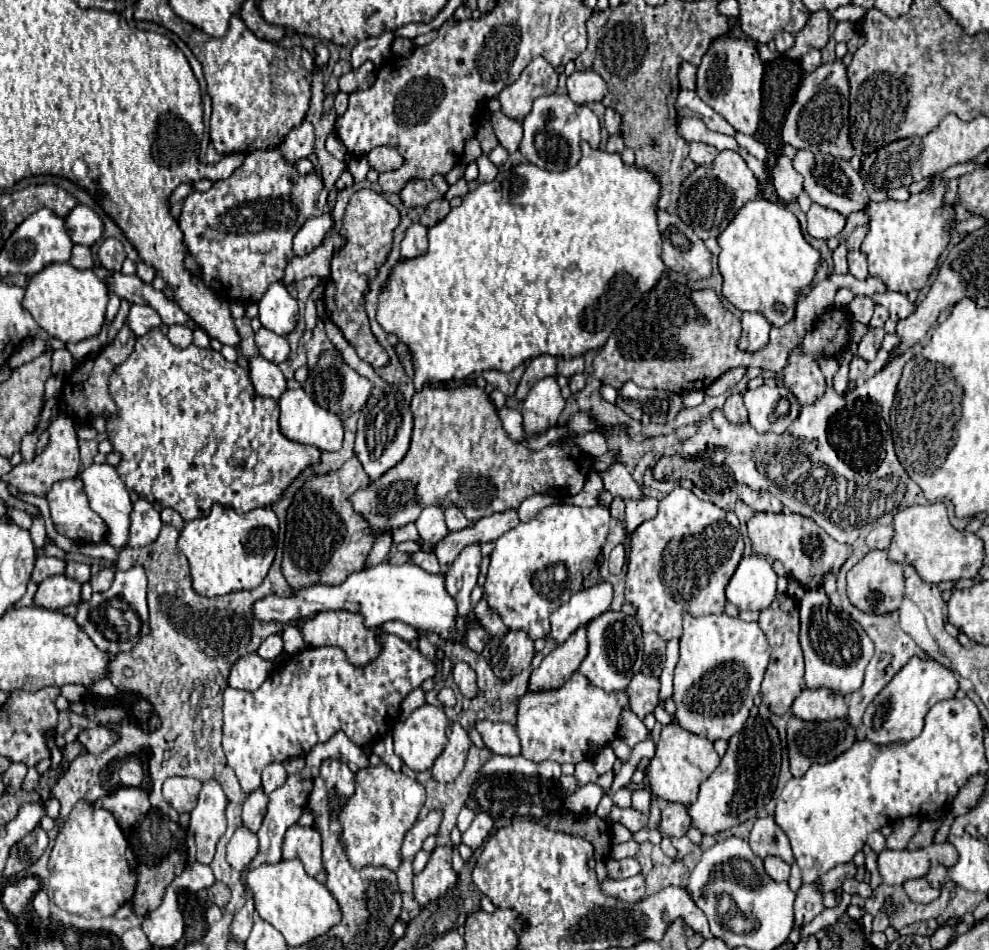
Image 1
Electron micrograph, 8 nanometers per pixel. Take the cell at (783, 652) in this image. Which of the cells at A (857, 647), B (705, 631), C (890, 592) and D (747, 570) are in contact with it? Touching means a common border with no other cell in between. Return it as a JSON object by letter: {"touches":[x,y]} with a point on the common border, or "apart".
{"A":{"touches":[800,645]},"B":{"touches":[768,654]},"C":"apart","D":{"touches":[770,604]}}

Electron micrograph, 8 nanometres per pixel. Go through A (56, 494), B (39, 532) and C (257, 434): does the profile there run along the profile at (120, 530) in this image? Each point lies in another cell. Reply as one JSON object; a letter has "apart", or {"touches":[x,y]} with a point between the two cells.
{"A":{"touches":[91,507]},"B":"apart","C":{"touches":[121,478]}}

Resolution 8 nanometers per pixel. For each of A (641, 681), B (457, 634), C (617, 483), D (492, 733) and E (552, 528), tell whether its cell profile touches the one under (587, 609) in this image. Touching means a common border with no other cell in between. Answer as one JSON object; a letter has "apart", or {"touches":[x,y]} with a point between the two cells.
{"A":"apart","B":"apart","C":"apart","D":"apart","E":{"touches":[558,608]}}

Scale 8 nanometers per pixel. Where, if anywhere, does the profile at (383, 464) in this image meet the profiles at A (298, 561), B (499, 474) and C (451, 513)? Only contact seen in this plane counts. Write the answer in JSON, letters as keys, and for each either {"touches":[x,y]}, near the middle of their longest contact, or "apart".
{"A":{"touches":[362,467]},"B":{"touches":[407,449]},"C":"apart"}

